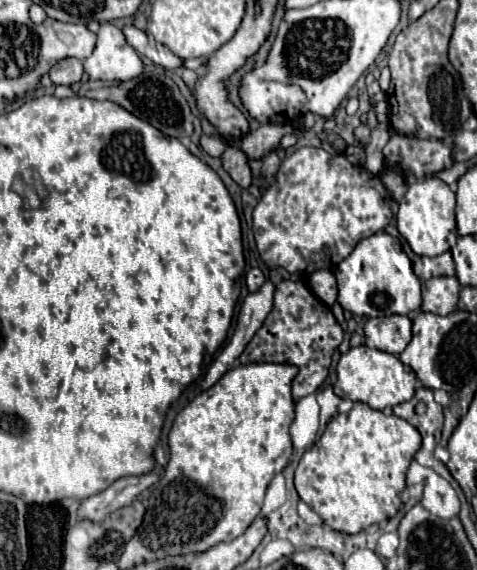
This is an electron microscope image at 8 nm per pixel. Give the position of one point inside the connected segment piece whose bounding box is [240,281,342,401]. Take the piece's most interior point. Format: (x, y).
(299, 330)

